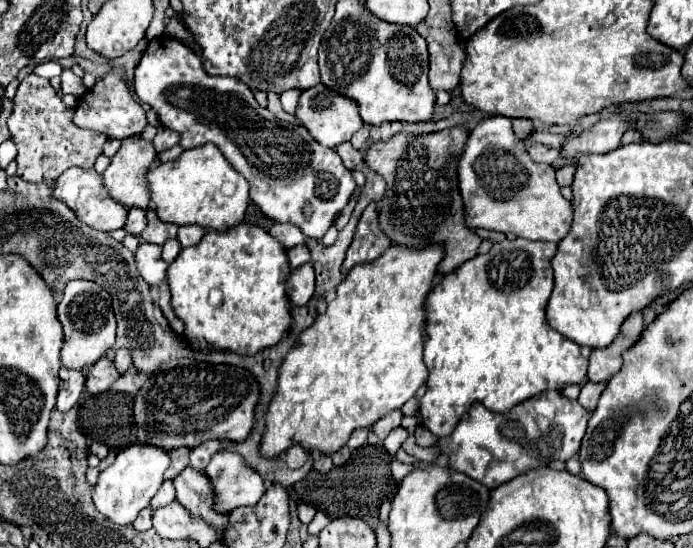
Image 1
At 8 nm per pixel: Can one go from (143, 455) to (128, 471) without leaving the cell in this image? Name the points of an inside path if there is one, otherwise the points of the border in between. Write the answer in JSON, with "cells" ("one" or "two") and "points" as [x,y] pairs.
{"cells":"one","points":[[137,465]]}

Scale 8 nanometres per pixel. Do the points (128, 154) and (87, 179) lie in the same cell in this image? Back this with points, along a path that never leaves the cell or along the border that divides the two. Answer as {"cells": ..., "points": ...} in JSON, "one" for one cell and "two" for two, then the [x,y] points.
{"cells":"two","points":[[103,175],[104,184],[109,190],[109,197],[121,202],[121,205],[129,209]]}

